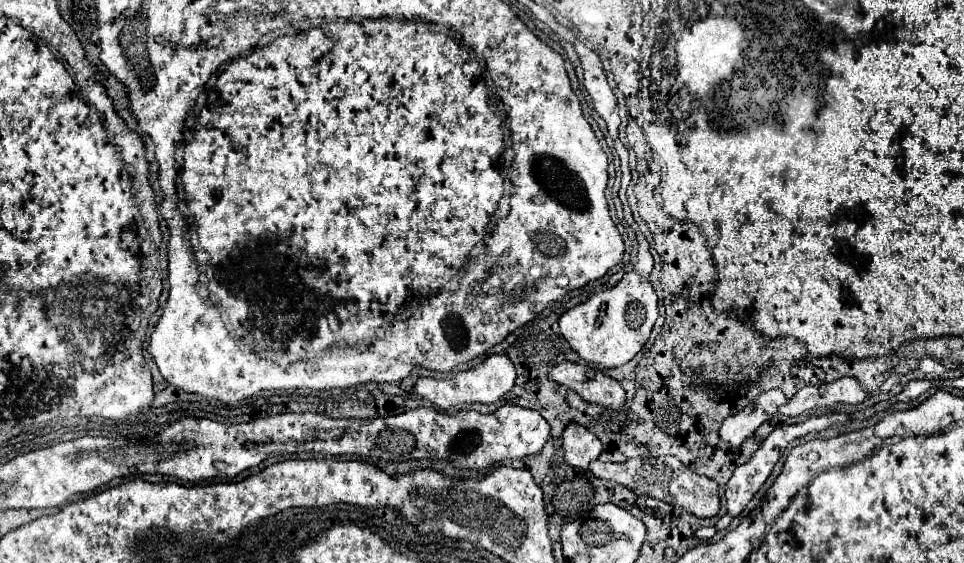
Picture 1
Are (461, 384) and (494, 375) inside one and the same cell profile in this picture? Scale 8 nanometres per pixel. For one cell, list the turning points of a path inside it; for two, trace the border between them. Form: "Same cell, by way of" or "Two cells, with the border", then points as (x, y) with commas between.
Same cell, by way of (478, 380)

